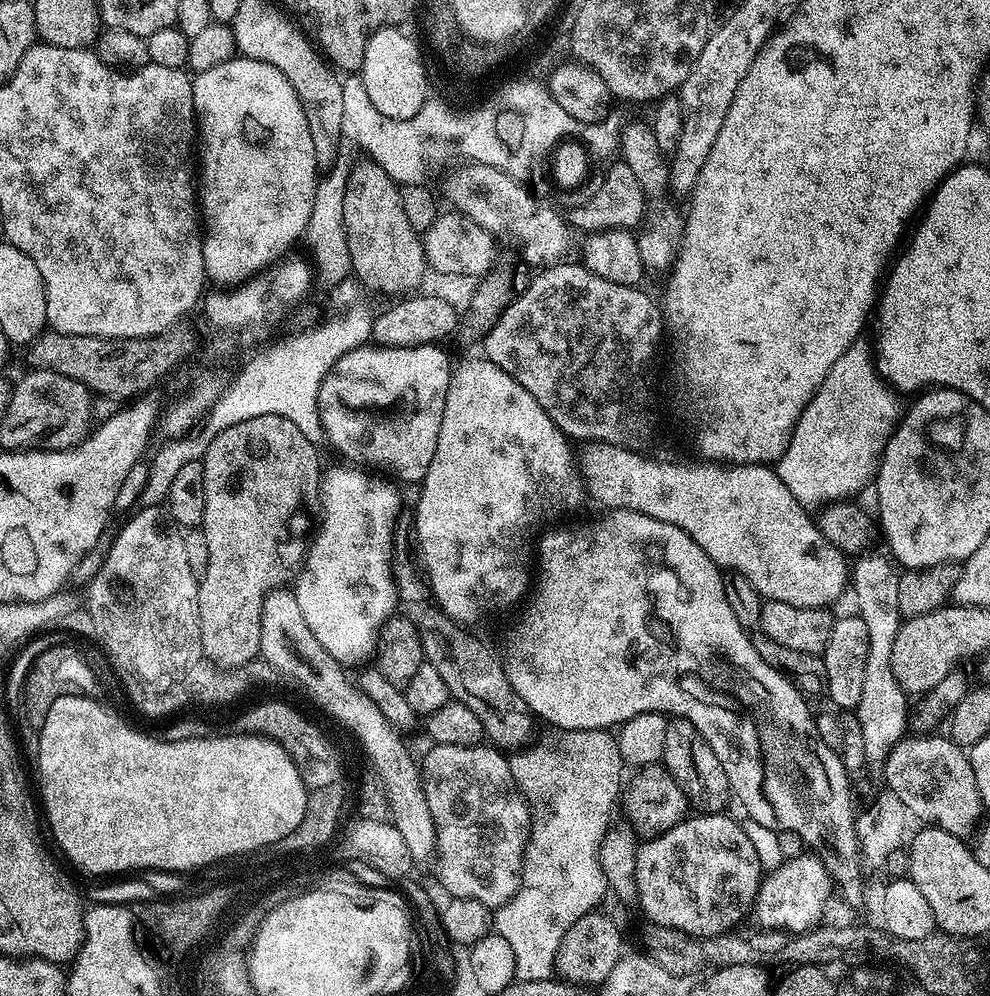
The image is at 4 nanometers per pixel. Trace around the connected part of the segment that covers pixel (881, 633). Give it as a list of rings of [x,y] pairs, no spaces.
[[[861,555],[850,568],[850,592],[856,595],[855,611],[862,621],[866,622],[866,633],[869,635],[862,696],[858,699],[854,714],[862,726],[862,743],[866,746],[864,763],[868,766],[871,764],[880,766],[883,765],[894,745],[903,740],[909,731],[910,696],[902,690],[892,670],[894,638],[902,623],[898,606],[900,572],[887,555],[884,555],[885,557],[872,555]]]

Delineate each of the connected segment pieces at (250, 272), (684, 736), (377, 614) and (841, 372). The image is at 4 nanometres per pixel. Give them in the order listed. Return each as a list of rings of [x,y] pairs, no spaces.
[[[233,58],[214,70],[195,73],[192,97],[198,140],[202,148],[204,144],[204,164],[202,160],[198,172],[204,270],[211,283],[240,286],[273,267],[283,252],[307,233],[318,183],[313,139],[294,86],[282,71],[261,60]]]
[[[669,719],[666,726],[666,750],[662,761],[668,773],[682,786],[689,805],[704,814],[720,814],[725,811],[730,797],[728,769],[718,762],[718,754],[710,750],[706,738],[689,720]]]
[[[344,467],[348,468],[332,468],[329,472],[327,469],[321,475],[318,507],[324,511],[324,517],[320,520],[320,533],[313,538],[312,544],[310,540],[310,543],[307,545],[303,565],[294,580],[294,591],[298,598],[298,607],[302,610],[302,618],[306,618],[306,626],[310,626],[314,638],[318,638],[318,642],[322,642],[322,646],[326,646],[328,653],[334,654],[334,658],[339,664],[351,666],[351,664],[360,664],[363,660],[370,659],[371,656],[373,659],[377,655],[380,632],[383,631],[385,622],[397,611],[398,593],[396,591],[396,576],[394,575],[394,571],[392,572],[392,539],[396,536],[396,519],[400,516],[400,492],[396,489],[399,487],[395,483],[389,482],[387,479],[373,474],[363,467]]]
[[[855,340],[846,350],[846,354],[842,354],[842,358],[838,358],[834,366],[830,366],[830,374],[826,374],[822,386],[813,394],[806,410],[802,410],[786,450],[775,461],[776,473],[780,475],[782,482],[786,482],[786,490],[790,490],[790,494],[794,494],[794,498],[798,498],[798,502],[805,506],[829,506],[844,502],[855,497],[852,495],[862,491],[867,484],[869,487],[880,467],[880,456],[884,453],[884,447],[902,415],[902,404],[900,408],[896,401],[897,393],[878,371],[873,349],[872,352],[868,349],[866,340]]]

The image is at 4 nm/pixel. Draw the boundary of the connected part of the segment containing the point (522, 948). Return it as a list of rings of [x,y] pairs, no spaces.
[[[595,728],[573,732],[552,730],[549,733],[540,741],[537,739],[513,751],[508,762],[514,774],[514,782],[528,801],[530,827],[528,842],[524,845],[520,889],[514,898],[510,898],[510,902],[495,909],[494,932],[506,938],[506,942],[510,942],[510,950],[514,950],[516,980],[553,979],[555,955],[558,954],[563,936],[580,918],[591,913],[606,893],[604,871],[600,865],[600,844],[613,823],[612,807],[617,807],[622,795],[620,775],[626,772],[616,736],[611,731]]]

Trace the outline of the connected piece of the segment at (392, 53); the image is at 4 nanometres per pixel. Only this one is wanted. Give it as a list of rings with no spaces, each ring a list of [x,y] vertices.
[[[399,27],[380,28],[368,39],[366,54],[360,75],[366,94],[376,110],[395,120],[412,118],[427,103],[426,92],[430,90],[429,79],[423,61],[423,53],[417,44]]]

